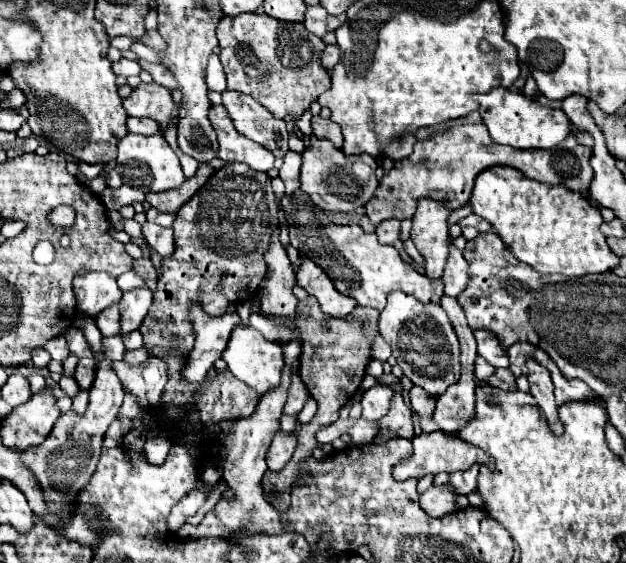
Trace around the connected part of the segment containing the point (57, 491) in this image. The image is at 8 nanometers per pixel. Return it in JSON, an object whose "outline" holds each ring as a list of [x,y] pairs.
{"outline":[[[80,313],[80,317],[82,317],[82,327],[84,327],[82,329],[84,337],[88,339],[88,343],[94,351],[94,357],[98,361],[96,379],[90,389],[88,409],[84,413],[76,413],[76,411],[62,413],[60,419],[56,421],[52,433],[48,435],[48,439],[40,447],[34,447],[32,451],[24,451],[20,455],[20,461],[24,461],[24,465],[32,471],[32,475],[36,475],[34,479],[40,481],[38,487],[44,491],[44,499],[48,501],[48,511],[52,511],[62,523],[68,523],[68,519],[72,519],[74,507],[78,503],[78,495],[80,495],[80,491],[86,489],[90,477],[96,471],[104,433],[110,427],[110,423],[116,419],[116,413],[118,413],[118,409],[122,405],[122,397],[124,397],[122,383],[120,383],[118,375],[114,373],[114,369],[108,365],[106,355],[102,353],[102,333],[98,331],[98,327],[90,315]]]}

